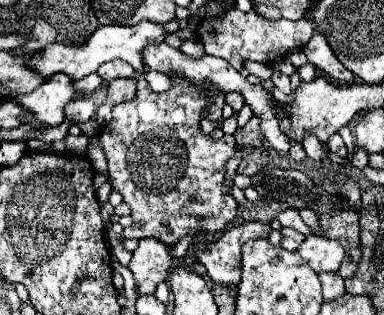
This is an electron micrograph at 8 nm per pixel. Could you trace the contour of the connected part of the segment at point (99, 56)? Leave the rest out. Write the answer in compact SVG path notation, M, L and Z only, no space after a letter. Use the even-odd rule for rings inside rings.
M141 21L139 25L103 25L99 27L91 39L85 45L47 45L43 51L39 51L39 57L31 61L31 65L41 73L41 75L53 75L53 73L67 73L71 79L81 79L87 77L89 73L97 71L99 65L113 61L113 59L123 59L127 61L133 69L143 67L143 49L147 45L159 45L165 41L167 31L163 29L161 23L153 21Z

